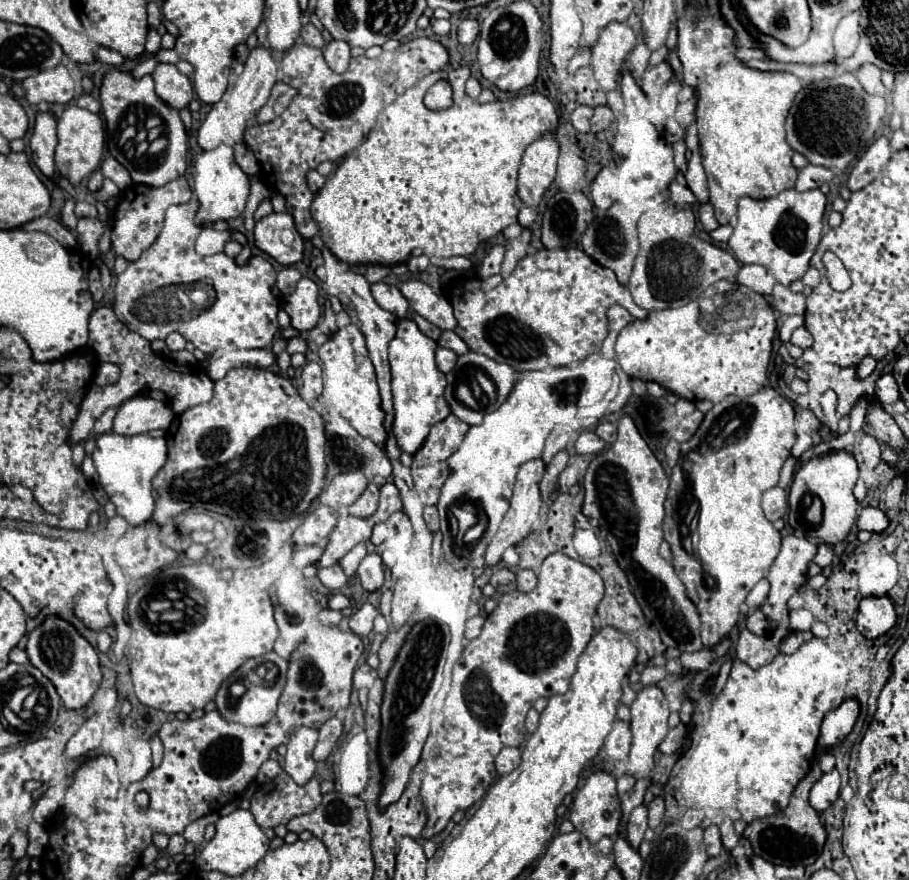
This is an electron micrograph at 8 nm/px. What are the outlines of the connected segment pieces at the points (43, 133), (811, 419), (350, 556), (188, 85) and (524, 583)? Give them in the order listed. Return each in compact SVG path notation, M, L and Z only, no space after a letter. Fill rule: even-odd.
M38 113L34 123L34 133L30 139L32 159L36 167L46 175L52 177L56 171L54 163L54 149L56 149L56 121L50 113Z
M802 411L796 421L796 429L802 433L814 433L820 429L820 421L812 415L812 411Z
M360 543L360 545L356 545L352 551L348 551L342 559L340 559L340 565L342 565L342 569L344 569L344 573L348 575L348 579L352 581L352 577L356 575L356 569L358 569L358 565L360 565L360 561L366 557L366 543Z
M158 63L152 77L156 83L158 97L162 97L174 109L188 107L188 103L194 97L194 87L192 87L192 81L186 75L182 75L176 65Z
M524 569L524 571L518 571L516 577L518 577L518 587L516 587L518 591L526 593L526 591L532 591L536 587L536 573L534 571Z

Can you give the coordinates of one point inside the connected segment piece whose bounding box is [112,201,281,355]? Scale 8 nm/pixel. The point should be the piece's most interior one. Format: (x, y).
(213, 303)

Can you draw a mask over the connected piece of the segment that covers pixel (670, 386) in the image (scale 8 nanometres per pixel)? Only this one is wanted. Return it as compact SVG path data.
M716 281L698 299L678 309L652 311L644 321L628 323L616 341L616 361L632 379L658 381L674 395L688 401L722 401L728 395L748 397L768 385L767 369L776 337L776 317L764 295L736 281Z

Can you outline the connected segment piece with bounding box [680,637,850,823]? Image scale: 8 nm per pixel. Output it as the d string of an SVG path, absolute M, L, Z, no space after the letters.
M814 637L796 653L780 653L770 665L760 669L752 669L734 659L732 673L710 707L710 719L702 737L680 769L680 795L686 807L738 809L746 823L786 809L794 787L810 771L824 715L846 698L848 675L848 663L834 637Z

